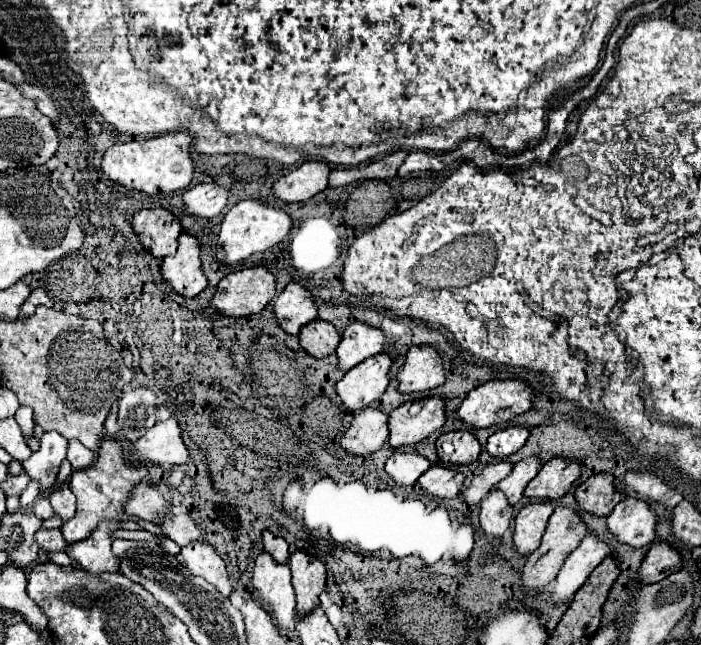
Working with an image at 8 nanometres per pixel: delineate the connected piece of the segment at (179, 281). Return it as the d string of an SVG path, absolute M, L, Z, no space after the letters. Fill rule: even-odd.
M183 234L179 236L177 254L163 258L163 266L161 266L163 278L167 280L169 286L173 286L177 294L185 298L193 298L209 286L207 276L203 274L201 268L199 254L201 248L197 238L193 238L191 234Z

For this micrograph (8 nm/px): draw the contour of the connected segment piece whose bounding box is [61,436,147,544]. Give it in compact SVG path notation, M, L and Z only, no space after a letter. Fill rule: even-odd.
M105 436L99 446L99 456L93 466L85 470L75 470L69 478L69 488L77 496L77 512L75 516L61 526L61 532L69 544L75 540L83 540L91 534L93 526L99 524L99 520L133 520L133 516L127 516L123 512L123 504L127 496L131 494L131 488L139 482L139 478L147 476L147 466L131 466L125 456L123 448L117 438Z

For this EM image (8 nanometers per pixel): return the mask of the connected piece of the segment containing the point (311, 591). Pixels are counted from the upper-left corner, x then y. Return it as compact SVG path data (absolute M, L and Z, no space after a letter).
M301 550L291 552L289 566L293 572L293 588L297 592L297 612L307 614L319 604L317 596L325 588L325 566L321 560Z

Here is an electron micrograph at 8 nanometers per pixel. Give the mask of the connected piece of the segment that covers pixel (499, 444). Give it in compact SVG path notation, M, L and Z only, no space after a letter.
M519 424L507 426L499 432L495 432L493 436L489 436L487 450L495 458L507 458L513 452L517 452L519 448L523 448L527 438L529 438L529 428L527 426L519 426Z

